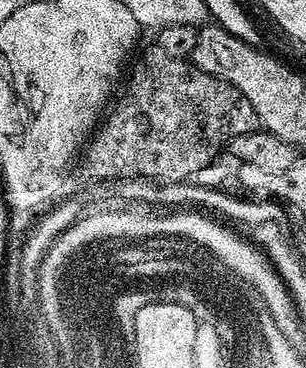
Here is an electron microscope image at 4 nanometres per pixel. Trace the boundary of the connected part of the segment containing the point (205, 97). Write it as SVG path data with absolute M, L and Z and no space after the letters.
M152 43L148 50L140 57L140 62L127 74L128 86L124 89L124 94L120 97L120 102L116 106L111 106L110 112L103 118L102 124L91 134L90 140L87 142L86 148L82 153L82 161L84 157L84 165L88 168L89 178L99 181L116 181L120 178L139 178L145 181L159 182L161 185L178 185L181 182L191 182L195 173L203 174L210 165L221 154L222 150L227 146L228 142L233 141L238 135L246 135L247 133L257 132L260 120L254 111L254 107L250 107L250 99L246 99L246 95L242 95L242 91L238 91L238 87L234 87L230 83L226 83L222 79L218 79L214 75L206 75L206 71L197 69L191 60L182 58L174 58L166 55L162 47L157 43Z

